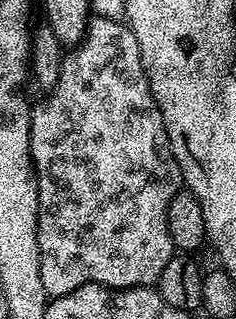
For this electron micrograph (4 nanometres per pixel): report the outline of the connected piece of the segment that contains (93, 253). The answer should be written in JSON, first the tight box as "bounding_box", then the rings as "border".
{"bounding_box":[31,18,183,298],"border":[[[97,18],[90,19],[87,34],[83,37],[82,42],[74,47],[72,56],[64,57],[63,71],[61,72],[61,80],[57,80],[57,84],[46,95],[44,102],[35,102],[31,112],[31,164],[35,171],[35,179],[39,185],[39,231],[37,232],[37,240],[39,241],[39,263],[41,264],[41,284],[45,288],[45,292],[51,298],[60,298],[69,292],[73,292],[77,288],[87,286],[90,282],[97,283],[98,286],[110,286],[112,290],[130,290],[132,288],[151,288],[156,285],[161,276],[161,272],[165,268],[165,264],[169,264],[169,260],[176,253],[175,245],[171,239],[171,233],[167,227],[167,205],[173,200],[173,196],[178,194],[183,182],[183,174],[179,171],[177,160],[171,151],[171,145],[167,139],[167,129],[163,123],[161,112],[157,108],[157,100],[153,96],[153,92],[149,88],[149,80],[145,76],[145,68],[141,64],[141,48],[137,48],[137,36],[133,36],[130,26],[126,21],[117,18]]]}

